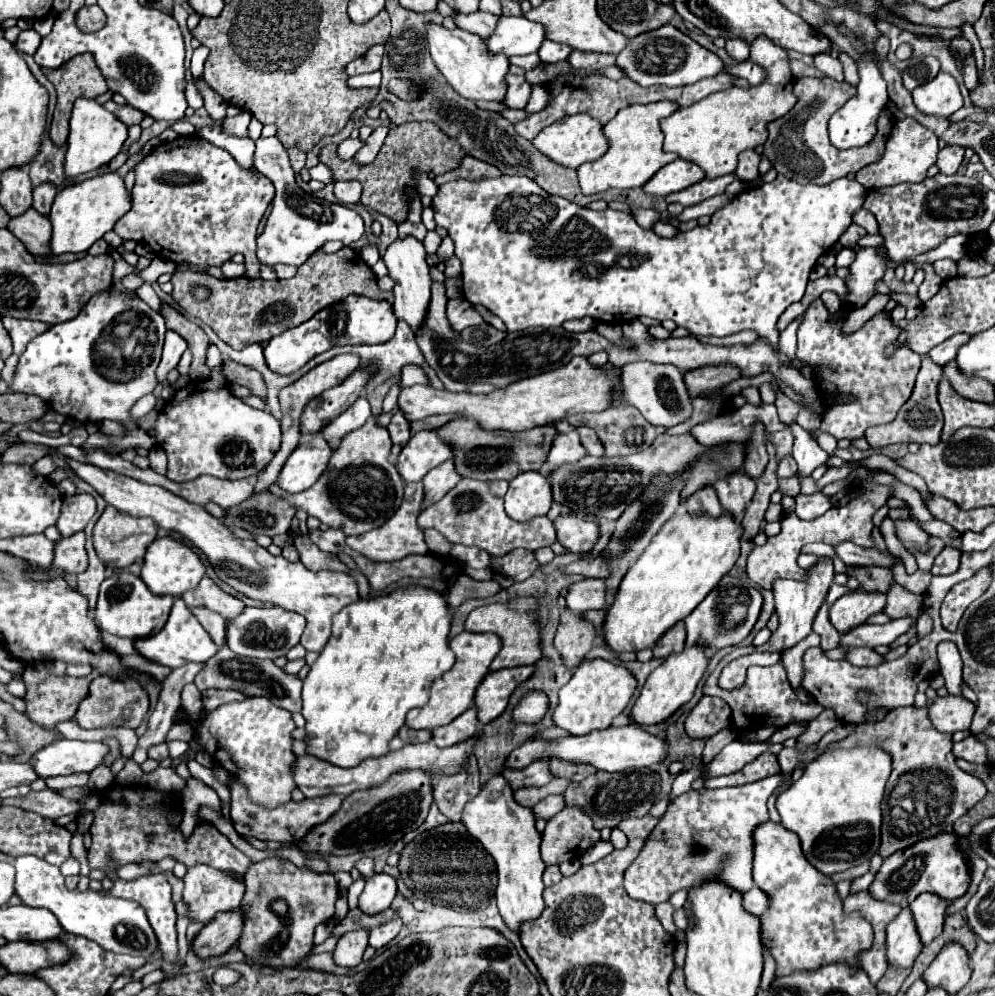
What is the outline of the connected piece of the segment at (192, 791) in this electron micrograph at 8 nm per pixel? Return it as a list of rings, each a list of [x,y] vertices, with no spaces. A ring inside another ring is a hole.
[[[188,780],[186,790],[182,790],[182,808],[184,808],[184,818],[180,822],[180,830],[184,832],[186,838],[192,836],[192,830],[196,828],[196,810],[200,806],[210,806],[214,810],[222,810],[220,798],[212,788],[206,788],[198,780]]]

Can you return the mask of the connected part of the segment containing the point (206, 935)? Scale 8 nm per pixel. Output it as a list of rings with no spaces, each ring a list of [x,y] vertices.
[[[218,912],[210,924],[206,924],[194,938],[194,950],[200,958],[224,954],[232,944],[238,942],[244,928],[246,912]]]

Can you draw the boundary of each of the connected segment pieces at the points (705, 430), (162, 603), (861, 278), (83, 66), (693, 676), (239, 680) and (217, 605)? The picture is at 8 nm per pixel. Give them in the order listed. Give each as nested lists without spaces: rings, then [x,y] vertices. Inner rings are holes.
[[[762,403],[760,406],[744,404],[738,410],[716,416],[714,420],[696,424],[690,432],[700,444],[722,444],[722,442],[744,442],[750,438],[752,424],[762,420],[766,432],[786,430],[788,426],[780,422],[777,408],[774,404]]]
[[[118,572],[102,582],[94,618],[96,618],[98,628],[102,628],[104,632],[136,640],[136,638],[146,638],[146,636],[158,634],[170,616],[172,604],[174,604],[174,598],[154,596],[146,588],[146,584],[142,582],[140,576],[134,576],[130,572]]]
[[[860,248],[856,252],[856,260],[850,264],[852,276],[846,280],[850,294],[844,302],[854,308],[864,306],[866,300],[870,300],[876,294],[874,284],[884,276],[884,270],[886,264],[876,248]]]
[[[90,54],[74,56],[74,60],[68,60],[62,68],[50,70],[46,76],[58,92],[50,138],[60,146],[68,138],[68,120],[74,100],[80,96],[96,98],[98,94],[104,94],[108,86],[102,72],[98,72],[98,66],[94,64],[94,56]]]
[[[686,646],[682,652],[672,652],[646,680],[644,688],[640,690],[640,696],[632,708],[632,718],[638,724],[658,724],[662,720],[666,720],[668,716],[672,716],[682,704],[686,704],[698,682],[702,680],[706,668],[708,668],[708,648],[702,646]]]
[[[222,646],[216,656],[212,656],[204,670],[194,678],[194,684],[200,692],[208,688],[222,688],[222,690],[236,690],[244,696],[266,696],[272,704],[290,710],[290,712],[302,712],[302,680],[296,674],[286,674],[282,668],[278,668],[272,660],[254,660],[236,656],[236,652],[230,652],[230,648]]]
[[[204,576],[194,590],[182,594],[182,598],[190,608],[208,608],[218,612],[224,620],[234,620],[234,616],[240,616],[244,608],[242,600],[220,590],[208,576]]]

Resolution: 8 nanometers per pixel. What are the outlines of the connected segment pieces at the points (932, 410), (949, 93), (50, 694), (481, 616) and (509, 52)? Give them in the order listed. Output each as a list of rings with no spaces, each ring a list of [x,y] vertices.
[[[922,354],[922,368],[918,372],[912,396],[900,408],[894,422],[884,424],[884,426],[872,426],[872,428],[866,430],[866,440],[870,442],[870,446],[872,448],[882,448],[882,446],[888,446],[888,444],[898,444],[898,442],[938,444],[940,434],[942,434],[942,426],[944,426],[942,410],[940,410],[940,404],[938,404],[938,398],[936,398],[936,388],[938,388],[940,378],[942,378],[942,368],[938,364],[934,364],[928,354]]]
[[[940,72],[934,80],[912,90],[914,104],[920,112],[930,116],[952,116],[962,108],[962,94],[950,74]]]
[[[36,664],[36,666],[26,666],[26,672],[22,676],[24,684],[26,684],[26,716],[36,722],[42,728],[56,728],[56,724],[74,718],[78,704],[86,698],[88,686],[92,682],[92,678],[98,672],[94,670],[90,676],[86,678],[72,678],[72,676],[54,676],[46,664]]]
[[[520,598],[510,604],[490,604],[476,608],[474,612],[468,614],[464,628],[470,632],[492,632],[500,636],[502,640],[502,650],[496,654],[496,658],[490,664],[490,670],[502,670],[502,668],[512,668],[512,666],[526,666],[534,664],[542,652],[540,652],[540,634],[534,618],[536,610],[536,600],[534,598]]]
[[[502,16],[488,40],[488,48],[490,52],[502,52],[506,56],[532,54],[546,40],[544,30],[542,24],[530,22],[524,16]]]

